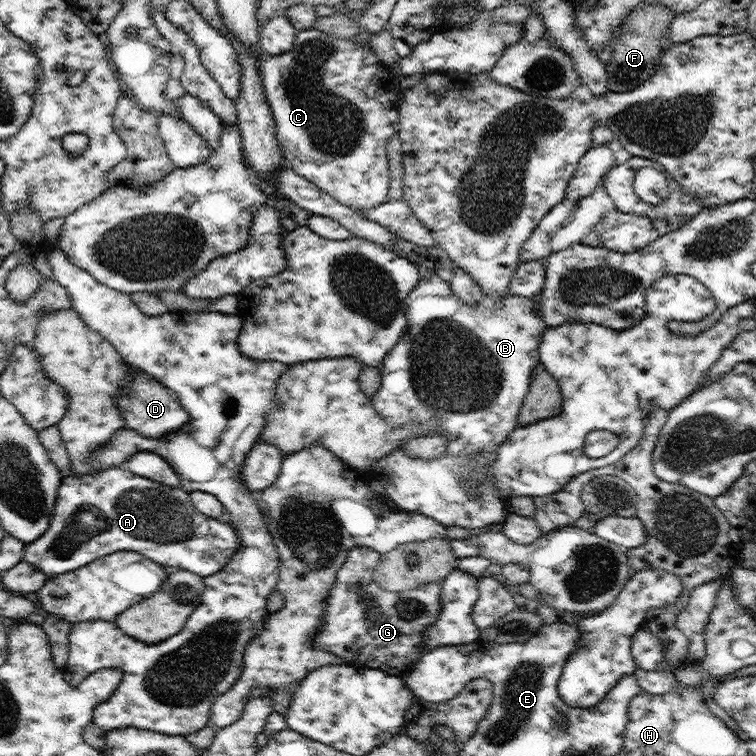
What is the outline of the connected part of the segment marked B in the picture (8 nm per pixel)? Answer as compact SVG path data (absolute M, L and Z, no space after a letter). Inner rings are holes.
M436 274L428 279L419 276L418 285L407 297L406 332L380 366L381 386L372 402L376 412L391 426L437 418L441 422L437 434L447 438L447 445L439 457L429 461L407 455L402 444L373 466L372 472L388 486L385 496L400 510L434 518L446 527L468 529L502 523L507 518L509 510L494 493L491 483L487 482L485 472L481 472L486 459L477 454L496 455L501 442L519 425L520 407L532 383L532 374L539 362L539 346L547 327L537 310L540 298L541 292L532 298L507 292L498 299L488 297L484 304L470 307L452 292L449 282L444 282L441 277ZM470 489L475 492L473 496L467 495Z

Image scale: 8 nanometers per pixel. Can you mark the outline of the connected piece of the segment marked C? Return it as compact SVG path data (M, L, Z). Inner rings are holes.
M310 28L300 30L295 35L293 48L288 52L283 52L281 55L268 55L264 50L260 50L257 56L259 60L259 75L262 81L262 88L264 89L266 100L270 105L276 127L276 138L280 143L283 158L287 166L291 169L313 182L320 190L331 194L340 204L345 204L356 211L361 208L374 208L390 200L388 196L389 184L391 181L388 168L387 144L393 134L400 130L399 113L397 108L403 100L403 94L400 90L381 90L382 73L390 71L388 66L384 64L374 52L374 49L369 45L370 40L366 40L363 45L358 45L352 42L352 39L336 38L330 34L318 31L317 28Z

